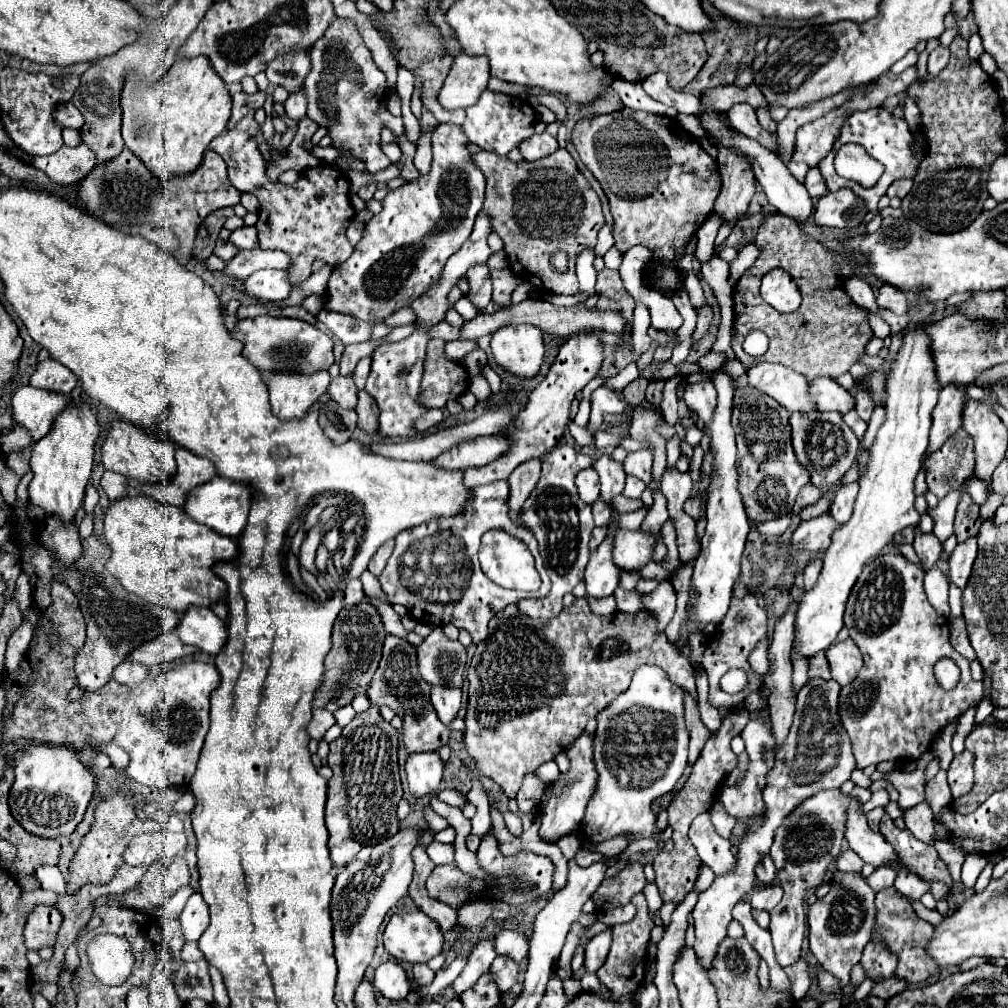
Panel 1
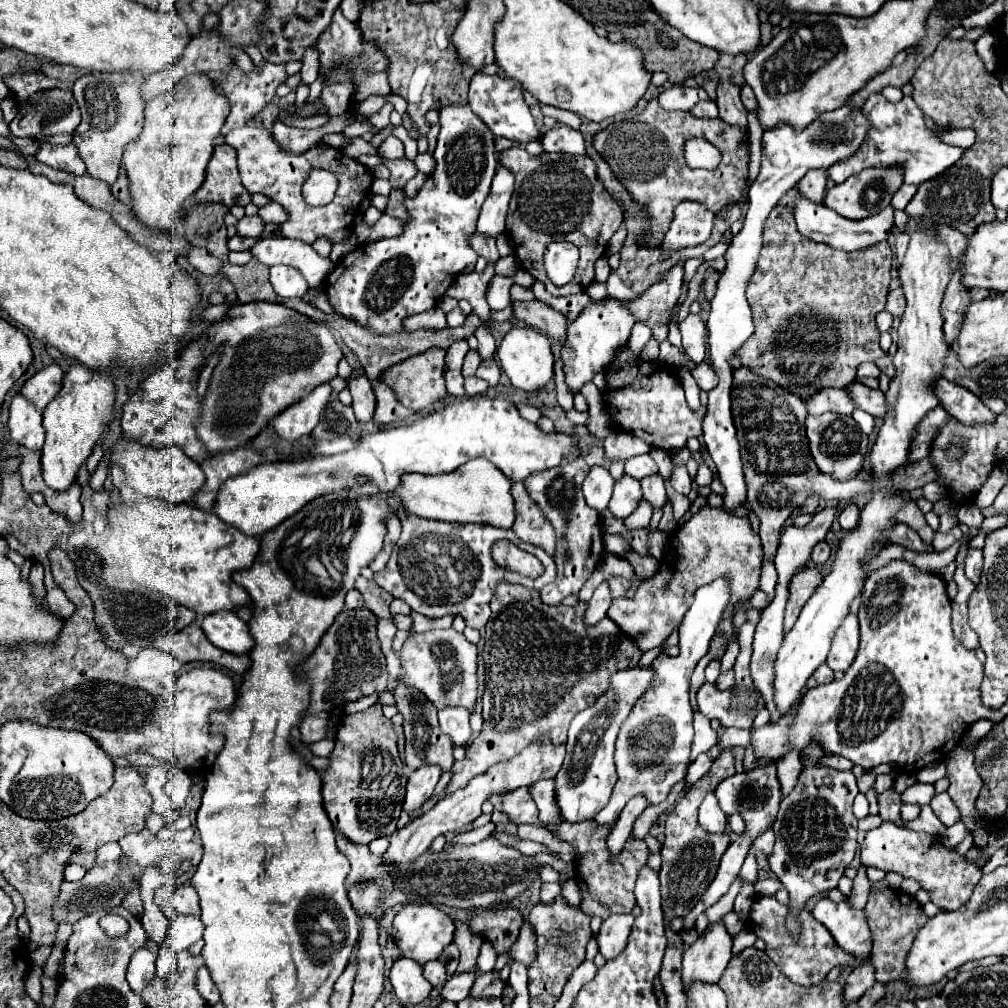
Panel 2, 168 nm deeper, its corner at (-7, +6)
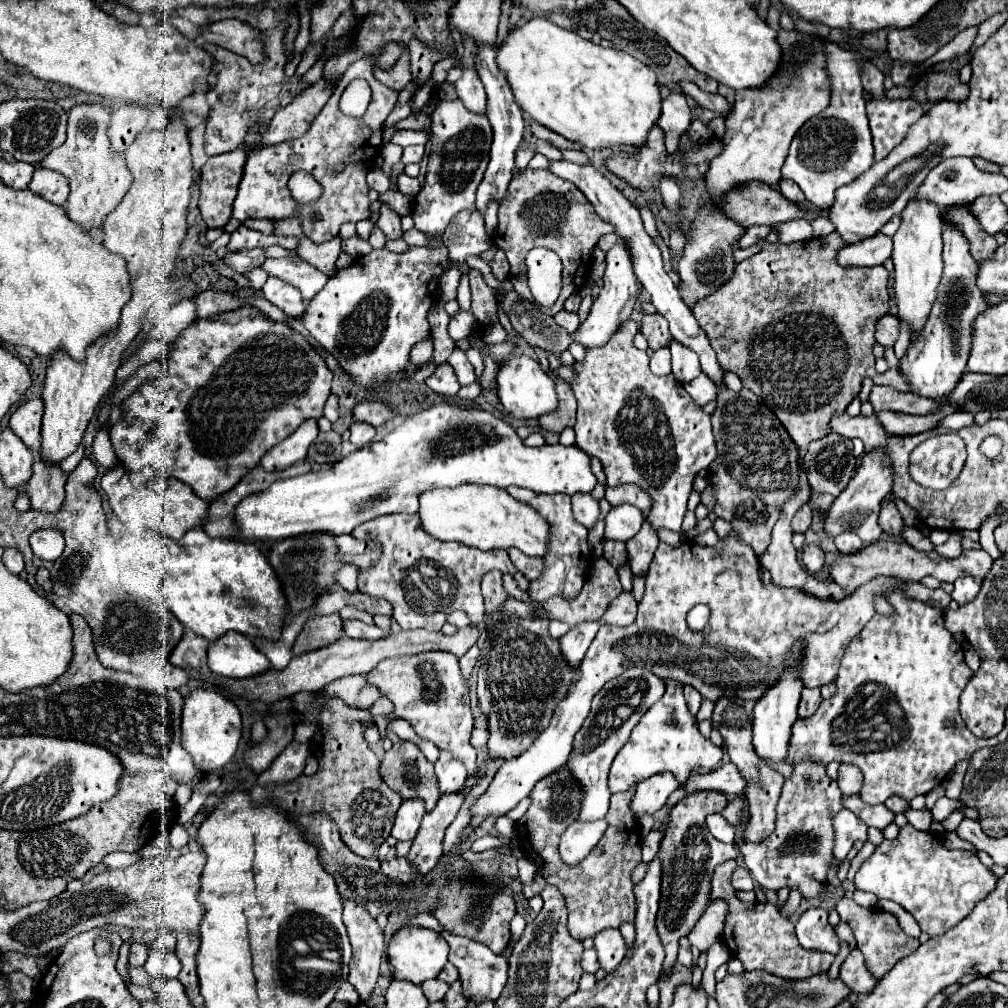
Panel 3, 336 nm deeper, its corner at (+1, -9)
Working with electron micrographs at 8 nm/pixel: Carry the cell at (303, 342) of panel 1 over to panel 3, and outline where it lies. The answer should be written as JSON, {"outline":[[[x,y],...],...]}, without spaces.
{"outline":[[[250,306],[214,318],[198,318],[190,324],[176,338],[174,350],[164,362],[164,376],[144,382],[122,402],[124,418],[110,430],[112,446],[134,484],[160,482],[172,476],[208,502],[238,484],[264,452],[280,444],[304,420],[320,418],[332,384],[332,372],[302,334]]]}

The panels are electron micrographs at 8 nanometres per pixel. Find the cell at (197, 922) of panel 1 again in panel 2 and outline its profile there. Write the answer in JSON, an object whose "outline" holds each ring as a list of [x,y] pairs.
{"outline":[[[176,917],[176,921],[170,923],[170,929],[164,937],[164,947],[168,947],[172,953],[180,953],[188,949],[194,941],[202,939],[204,923],[200,917]]]}

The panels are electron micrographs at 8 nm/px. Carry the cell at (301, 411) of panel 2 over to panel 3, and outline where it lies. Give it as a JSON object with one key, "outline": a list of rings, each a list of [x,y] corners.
{"outline":[[[304,420],[304,424],[300,424],[300,428],[296,428],[296,432],[292,432],[292,436],[288,436],[288,440],[282,440],[276,448],[270,448],[262,456],[264,470],[268,470],[268,472],[284,470],[290,464],[304,460],[310,444],[314,442],[316,436],[318,436],[318,422]]]}

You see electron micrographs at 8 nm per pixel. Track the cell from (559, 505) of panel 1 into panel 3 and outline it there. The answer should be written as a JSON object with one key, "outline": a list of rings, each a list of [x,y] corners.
{"outline":[[[512,486],[508,488],[510,496],[520,500],[522,504],[532,506],[540,516],[548,520],[550,526],[550,538],[548,538],[548,556],[546,556],[546,572],[540,580],[534,580],[528,588],[528,594],[536,602],[550,600],[554,596],[564,600],[574,600],[580,594],[580,588],[584,586],[588,578],[588,570],[592,564],[592,550],[588,546],[588,530],[576,522],[570,510],[570,496],[568,494],[538,494],[528,488]]]}

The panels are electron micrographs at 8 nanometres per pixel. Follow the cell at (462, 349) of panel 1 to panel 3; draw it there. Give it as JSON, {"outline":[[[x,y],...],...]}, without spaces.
{"outline":[[[448,362],[440,364],[434,370],[434,374],[426,380],[426,386],[432,388],[436,394],[442,394],[442,396],[456,396],[456,392],[460,390],[460,384],[456,380],[454,368]]]}

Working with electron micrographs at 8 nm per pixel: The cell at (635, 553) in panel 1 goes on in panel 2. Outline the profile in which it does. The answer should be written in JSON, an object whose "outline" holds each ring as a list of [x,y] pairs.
{"outline":[[[604,535],[604,547],[606,547],[608,553],[614,553],[618,557],[626,557],[628,543],[622,537],[616,537],[616,535]]]}

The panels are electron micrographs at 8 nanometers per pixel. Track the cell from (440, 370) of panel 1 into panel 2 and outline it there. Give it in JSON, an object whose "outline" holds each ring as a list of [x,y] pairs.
{"outline":[[[430,349],[428,353],[420,353],[416,357],[410,357],[408,361],[392,365],[392,369],[388,369],[378,381],[388,385],[406,409],[422,411],[422,409],[426,409],[426,405],[432,405],[446,395],[442,365],[444,365],[444,351],[442,349]]]}

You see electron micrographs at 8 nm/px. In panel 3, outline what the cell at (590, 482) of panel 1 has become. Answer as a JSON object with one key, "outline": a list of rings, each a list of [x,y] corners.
{"outline":[[[578,492],[572,496],[572,512],[574,512],[574,518],[580,524],[584,524],[588,530],[592,530],[592,526],[600,518],[598,500],[590,492]]]}

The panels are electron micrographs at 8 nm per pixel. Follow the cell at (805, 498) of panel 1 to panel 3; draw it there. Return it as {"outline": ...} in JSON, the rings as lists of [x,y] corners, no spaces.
{"outline":[[[804,504],[804,508],[800,508],[792,520],[792,528],[794,532],[806,532],[810,528],[812,522],[812,510],[808,504]]]}

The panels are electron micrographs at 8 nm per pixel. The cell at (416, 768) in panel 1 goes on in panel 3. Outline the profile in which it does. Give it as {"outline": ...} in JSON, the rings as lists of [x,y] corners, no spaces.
{"outline":[[[404,800],[396,814],[392,836],[396,840],[412,840],[420,828],[422,816],[424,816],[424,804],[420,804],[420,800]]]}

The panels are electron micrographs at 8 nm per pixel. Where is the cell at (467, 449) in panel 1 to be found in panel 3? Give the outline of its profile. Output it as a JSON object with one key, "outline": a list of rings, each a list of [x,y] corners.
{"outline":[[[434,404],[428,410],[422,410],[396,430],[392,430],[384,440],[372,442],[364,448],[358,448],[344,456],[328,470],[308,472],[302,476],[294,476],[288,480],[278,480],[270,488],[252,494],[240,500],[234,508],[234,524],[244,542],[260,542],[260,540],[280,540],[290,536],[300,536],[306,532],[332,532],[332,534],[350,534],[358,524],[368,522],[382,514],[392,512],[408,512],[414,514],[418,504],[414,504],[414,496],[432,488],[452,488],[458,484],[492,484],[498,488],[522,486],[534,492],[592,492],[596,486],[596,476],[590,470],[590,458],[576,446],[562,444],[544,444],[540,448],[526,446],[524,440],[516,434],[514,426],[496,418],[494,414],[478,408],[458,408],[452,404]]]}

